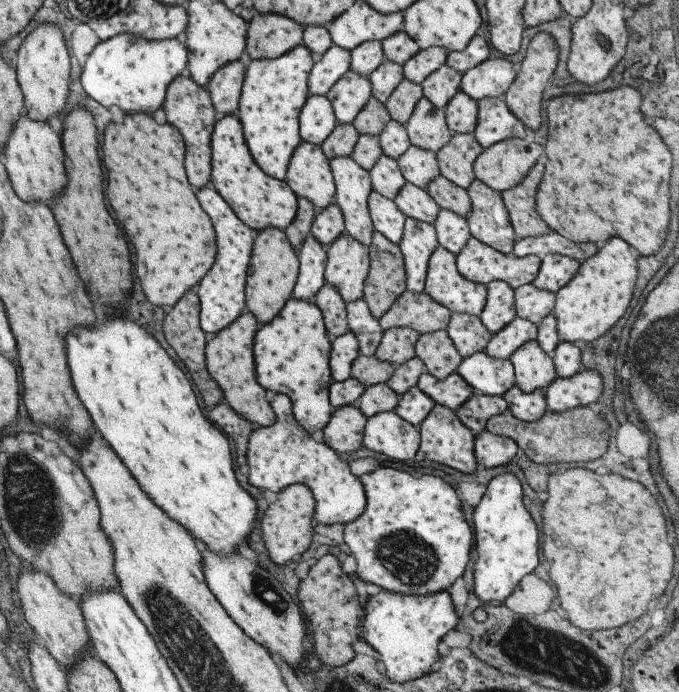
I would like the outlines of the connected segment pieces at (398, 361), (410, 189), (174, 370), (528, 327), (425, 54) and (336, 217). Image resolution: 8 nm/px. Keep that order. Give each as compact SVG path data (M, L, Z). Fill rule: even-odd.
M392 327L383 331L376 358L391 362L394 366L404 364L415 355L415 344L420 333L408 327Z
M407 182L393 200L407 216L430 224L436 220L441 206L430 196L427 189Z
M124 318L104 322L102 330L76 328L68 334L66 348L72 382L82 404L146 496L150 496L154 504L162 504L162 512L192 532L192 536L202 542L198 546L205 546L219 555L239 552L240 544L248 544L249 534L254 530L256 500L236 480L228 438L206 420L192 384L164 348L144 328Z
M516 317L501 331L495 332L485 351L492 358L509 359L523 344L537 340L537 324Z
M441 46L420 49L408 62L403 64L406 79L421 83L447 62L449 50Z
M335 202L317 211L311 234L324 247L328 248L344 232L345 220L343 212Z

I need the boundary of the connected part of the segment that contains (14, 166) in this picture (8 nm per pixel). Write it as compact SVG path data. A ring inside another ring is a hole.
M26 114L20 116L3 148L1 159L6 167L12 188L16 190L16 194L22 200L30 200L30 202L42 200L43 203L52 204L53 200L63 192L63 189L67 188L67 170L63 163L64 151L61 136L52 130L48 122L33 121Z

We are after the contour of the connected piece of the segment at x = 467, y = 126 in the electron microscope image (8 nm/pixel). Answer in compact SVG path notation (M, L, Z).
M458 91L445 106L445 119L453 133L473 133L477 125L479 104L465 92Z

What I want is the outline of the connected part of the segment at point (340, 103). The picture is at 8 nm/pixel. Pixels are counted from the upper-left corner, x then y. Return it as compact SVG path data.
M352 69L330 90L326 96L332 103L338 123L353 123L358 113L366 106L368 99L373 96L370 79Z

